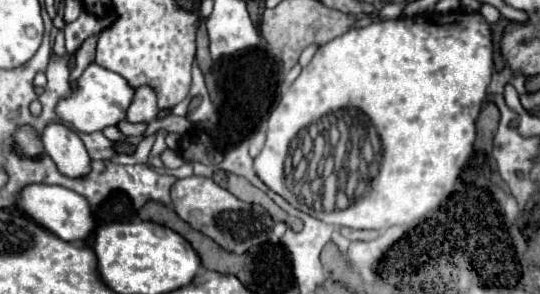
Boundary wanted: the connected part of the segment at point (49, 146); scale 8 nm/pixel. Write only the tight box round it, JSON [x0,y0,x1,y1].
[41,121,91,177]

